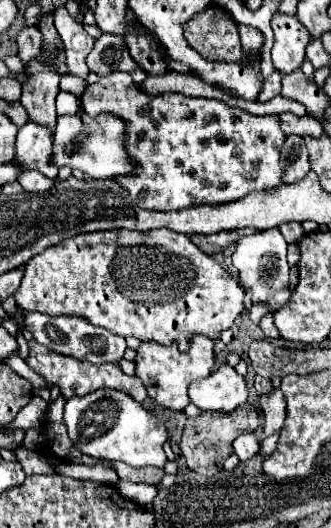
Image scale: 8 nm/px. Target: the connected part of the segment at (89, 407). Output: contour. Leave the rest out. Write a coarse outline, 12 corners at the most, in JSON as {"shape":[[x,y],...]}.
{"shape":[[115,388],[73,396],[75,448],[163,468],[165,424]]}

